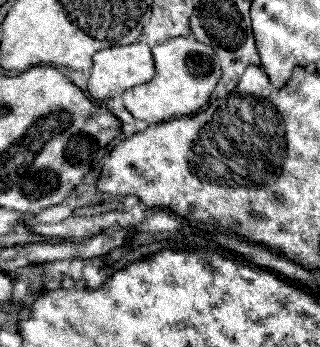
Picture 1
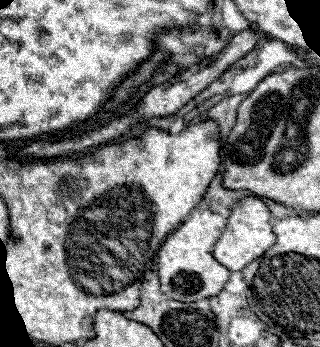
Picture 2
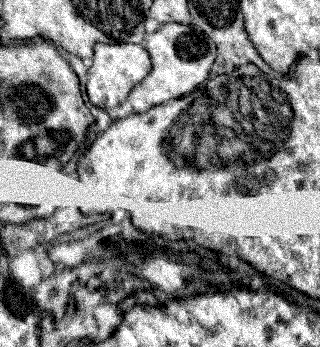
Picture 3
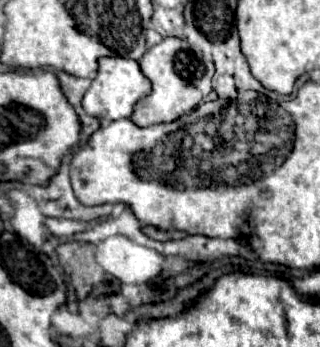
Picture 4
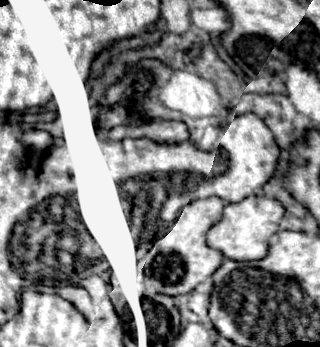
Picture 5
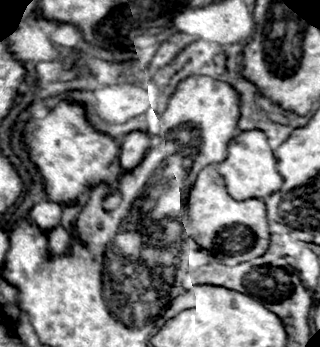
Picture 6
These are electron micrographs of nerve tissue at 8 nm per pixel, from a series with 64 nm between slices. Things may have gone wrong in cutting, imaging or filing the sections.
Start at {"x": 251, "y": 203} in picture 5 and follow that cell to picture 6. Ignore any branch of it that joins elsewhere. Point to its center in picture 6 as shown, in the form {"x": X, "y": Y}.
{"x": 249, "y": 170}

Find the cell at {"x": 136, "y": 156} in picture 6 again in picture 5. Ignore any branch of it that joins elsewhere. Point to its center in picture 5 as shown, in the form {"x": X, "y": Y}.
{"x": 172, "y": 132}

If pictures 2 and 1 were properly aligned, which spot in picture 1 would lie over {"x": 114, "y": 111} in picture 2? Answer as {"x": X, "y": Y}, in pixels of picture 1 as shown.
{"x": 171, "y": 246}

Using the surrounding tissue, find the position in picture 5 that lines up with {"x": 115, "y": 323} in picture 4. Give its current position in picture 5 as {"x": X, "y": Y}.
{"x": 179, "y": 31}

